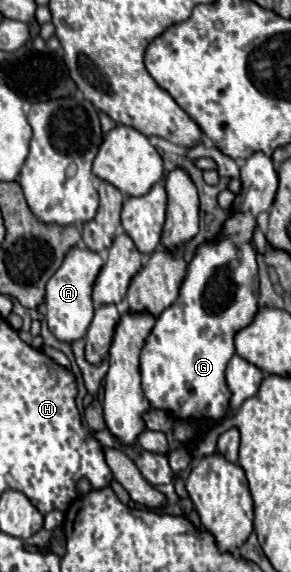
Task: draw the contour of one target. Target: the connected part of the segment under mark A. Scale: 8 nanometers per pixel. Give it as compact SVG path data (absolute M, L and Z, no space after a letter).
M74 247L66 255L62 267L48 281L48 285L46 285L46 311L48 311L46 321L48 321L48 329L52 331L52 335L58 341L72 343L72 341L78 341L86 335L86 329L94 317L92 285L100 273L102 265L104 265L104 261L98 253L94 253L90 249Z

